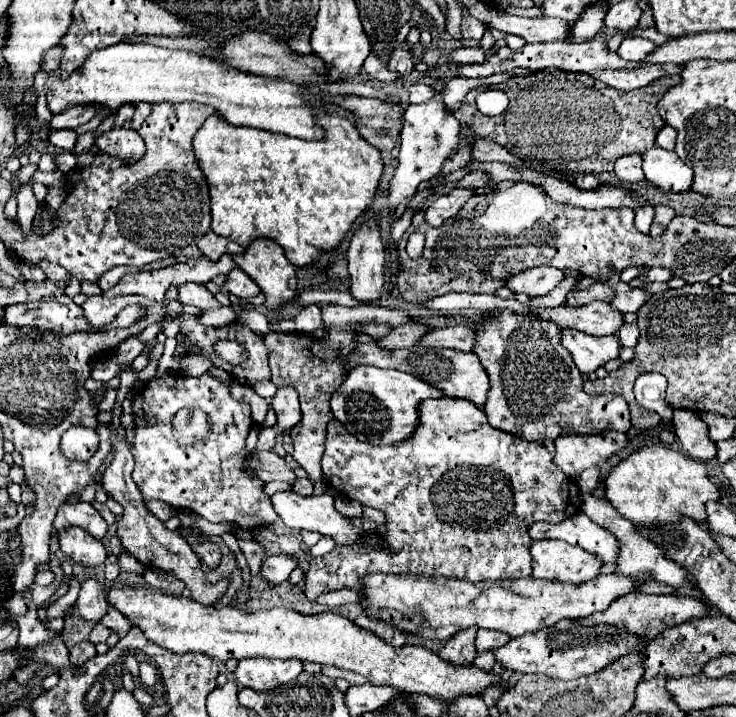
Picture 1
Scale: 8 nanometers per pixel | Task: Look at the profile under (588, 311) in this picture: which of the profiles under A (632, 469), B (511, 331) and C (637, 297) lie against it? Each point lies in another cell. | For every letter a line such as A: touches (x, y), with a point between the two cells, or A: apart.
A: apart
B: touches (544, 320)
C: touches (615, 309)

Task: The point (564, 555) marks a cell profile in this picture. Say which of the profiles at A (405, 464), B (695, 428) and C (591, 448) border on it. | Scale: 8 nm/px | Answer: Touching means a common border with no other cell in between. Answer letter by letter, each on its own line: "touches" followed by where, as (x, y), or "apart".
A: touches (530, 557)
B: apart
C: apart

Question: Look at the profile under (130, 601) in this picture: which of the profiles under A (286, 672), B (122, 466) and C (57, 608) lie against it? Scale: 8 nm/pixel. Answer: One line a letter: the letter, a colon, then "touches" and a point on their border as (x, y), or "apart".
A: touches (272, 658)
B: touches (202, 603)
C: apart

